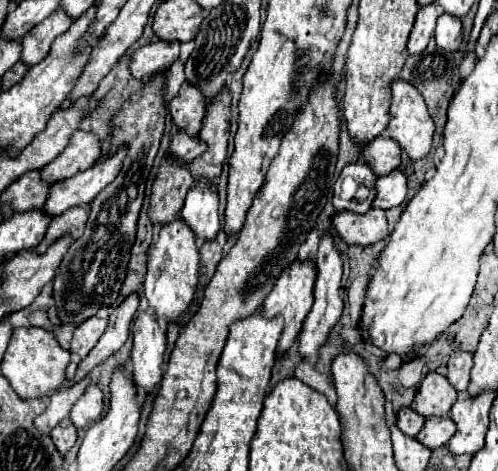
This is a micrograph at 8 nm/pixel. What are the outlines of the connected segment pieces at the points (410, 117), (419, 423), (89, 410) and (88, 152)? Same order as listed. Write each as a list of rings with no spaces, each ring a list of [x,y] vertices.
[[[396,78],[392,82],[392,106],[390,106],[390,124],[388,124],[388,136],[400,144],[400,148],[408,154],[410,160],[422,160],[428,156],[434,140],[434,120],[428,114],[428,108],[424,104],[422,94],[408,82]]]
[[[404,406],[398,410],[398,428],[404,432],[404,434],[410,434],[410,436],[416,436],[422,426],[424,426],[426,418],[422,414],[416,414],[416,410]]]
[[[92,384],[86,388],[84,396],[72,406],[70,420],[74,422],[76,428],[84,428],[98,422],[102,418],[102,412],[104,412],[104,394],[96,384]]]
[[[76,130],[66,150],[58,158],[54,158],[48,166],[44,166],[42,178],[48,178],[48,180],[70,178],[76,172],[92,168],[102,158],[102,152],[104,152],[102,142],[94,132]]]

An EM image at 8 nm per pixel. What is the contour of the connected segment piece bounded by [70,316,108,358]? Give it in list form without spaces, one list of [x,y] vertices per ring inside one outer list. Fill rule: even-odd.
[[[96,316],[84,320],[74,332],[74,338],[72,338],[72,344],[70,344],[70,352],[80,354],[82,358],[88,356],[88,352],[96,346],[98,338],[104,334],[106,324],[108,324],[108,320],[102,320],[102,318],[96,318]]]

